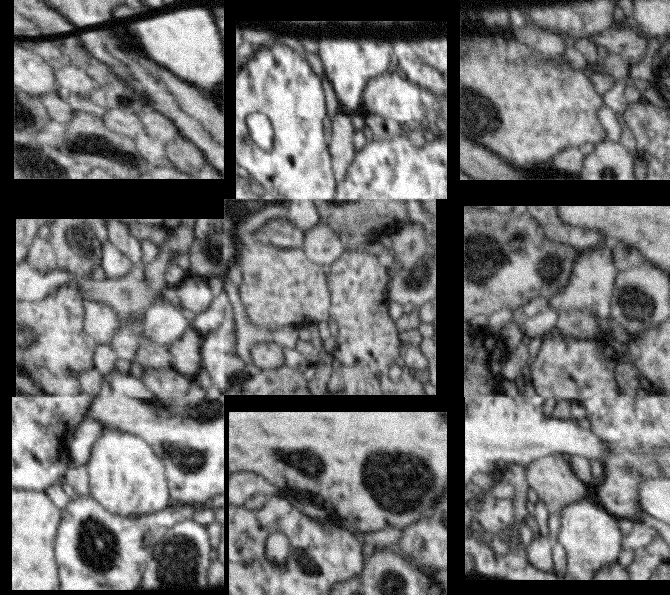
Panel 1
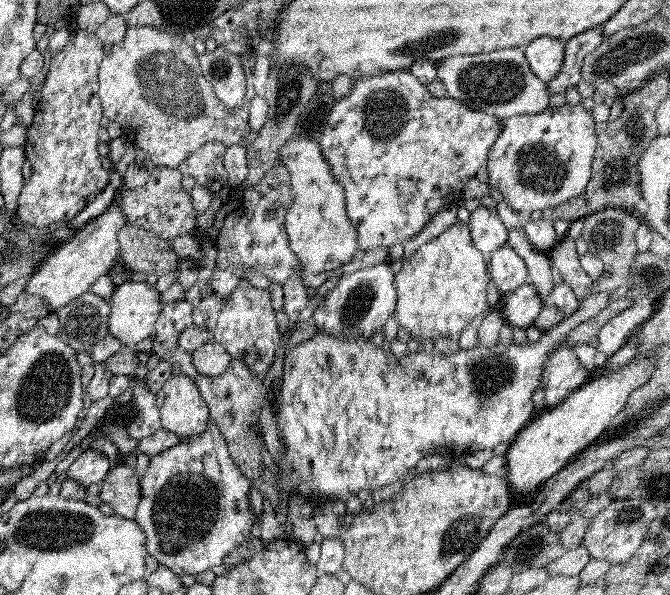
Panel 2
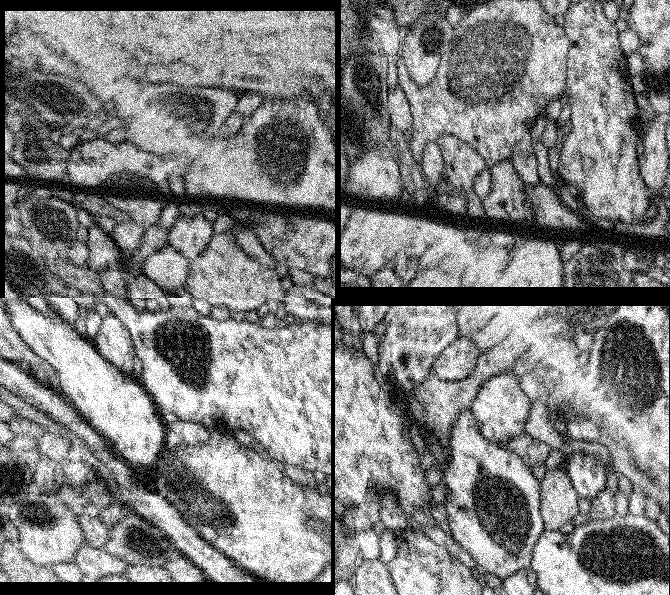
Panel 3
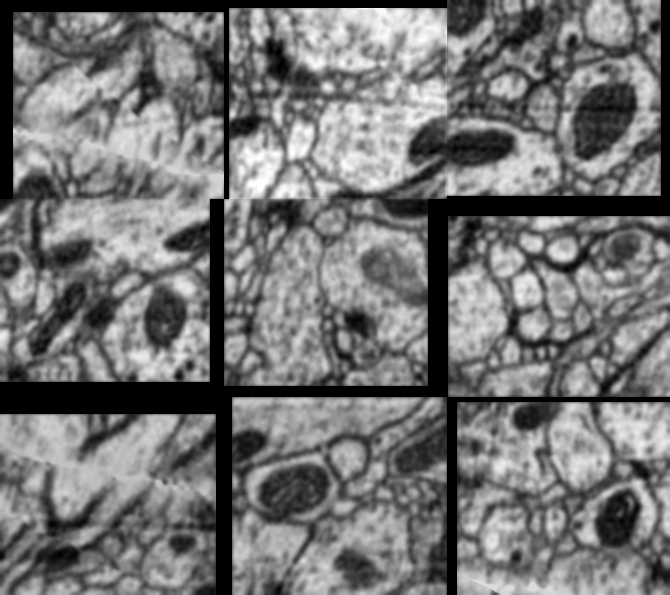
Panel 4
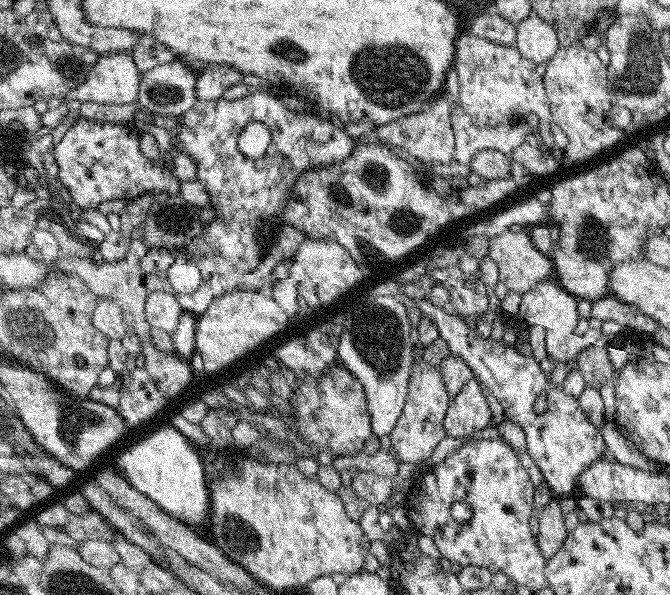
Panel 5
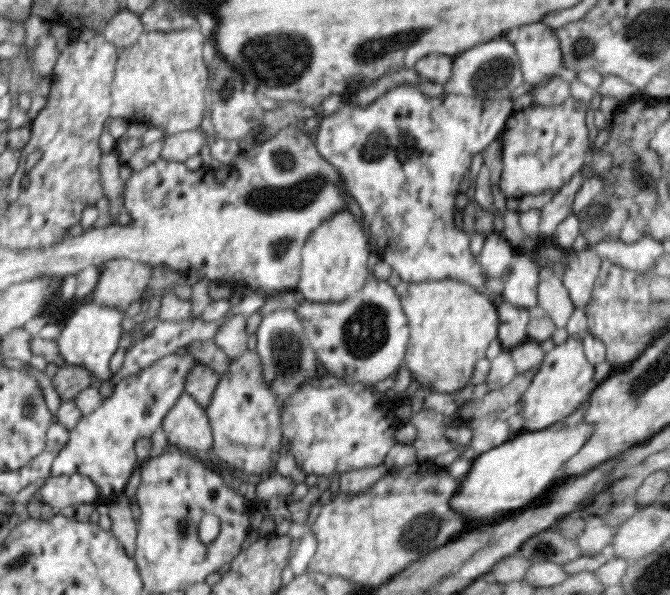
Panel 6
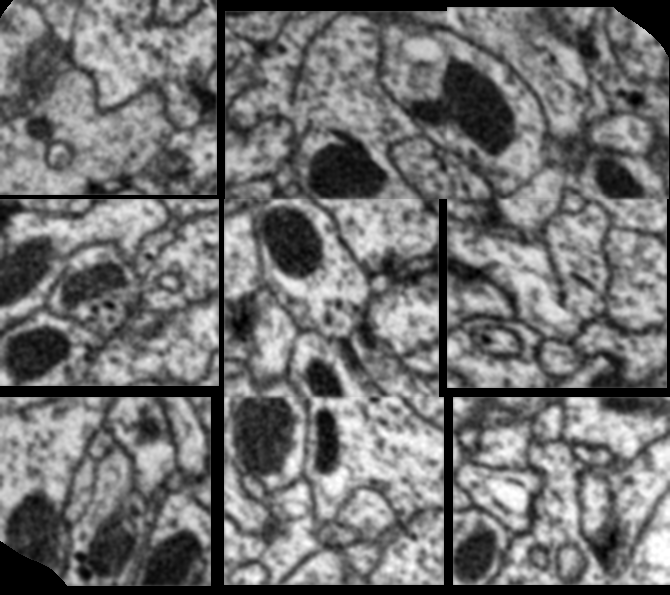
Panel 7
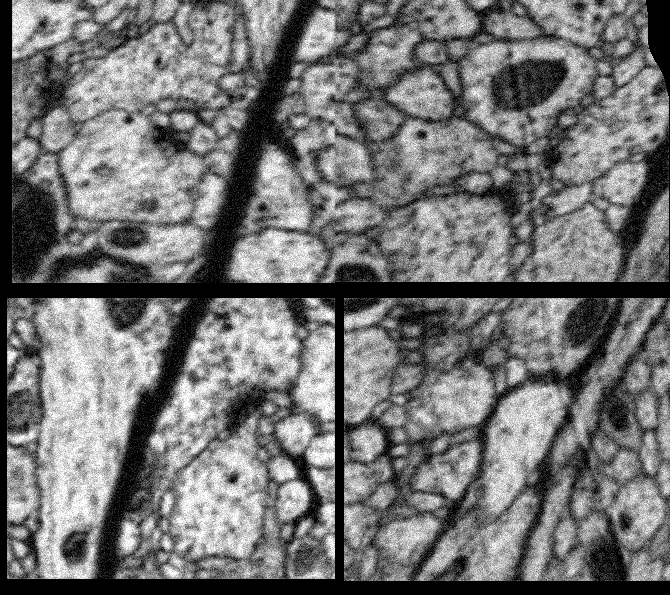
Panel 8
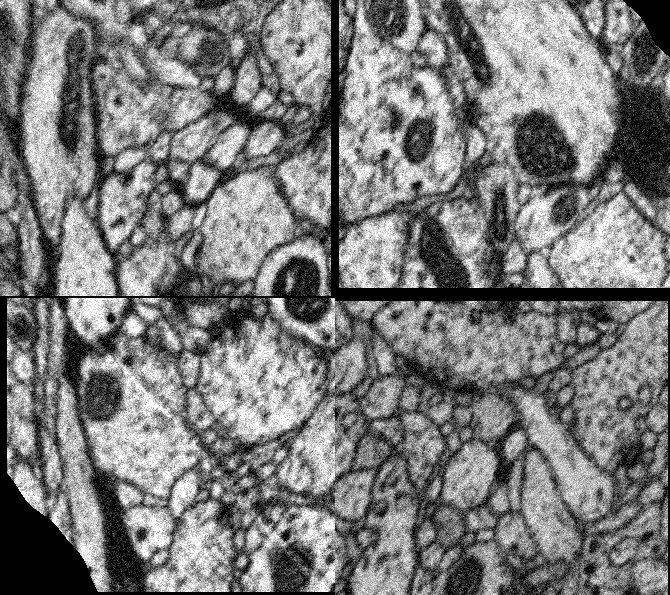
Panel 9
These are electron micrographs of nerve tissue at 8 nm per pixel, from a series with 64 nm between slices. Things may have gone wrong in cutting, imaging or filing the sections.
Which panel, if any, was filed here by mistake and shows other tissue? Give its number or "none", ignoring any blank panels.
7

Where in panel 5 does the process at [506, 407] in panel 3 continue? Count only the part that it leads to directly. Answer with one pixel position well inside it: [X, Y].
[469, 412]

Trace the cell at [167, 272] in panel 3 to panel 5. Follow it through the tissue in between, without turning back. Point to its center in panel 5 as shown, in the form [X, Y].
[162, 310]

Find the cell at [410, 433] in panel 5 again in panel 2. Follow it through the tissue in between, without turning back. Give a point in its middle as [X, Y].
[232, 403]

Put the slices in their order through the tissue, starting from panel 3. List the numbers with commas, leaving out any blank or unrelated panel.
3, 2, 4, 8, 9, 6, 1, 5

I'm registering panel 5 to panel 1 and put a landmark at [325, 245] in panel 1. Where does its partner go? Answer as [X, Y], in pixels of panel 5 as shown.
[539, 38]

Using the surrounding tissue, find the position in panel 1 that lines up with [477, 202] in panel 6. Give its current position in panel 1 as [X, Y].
[212, 239]

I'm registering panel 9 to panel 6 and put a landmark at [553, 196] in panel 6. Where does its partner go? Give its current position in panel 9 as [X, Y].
[262, 65]

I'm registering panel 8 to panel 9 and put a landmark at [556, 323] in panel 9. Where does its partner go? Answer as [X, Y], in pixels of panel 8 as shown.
[206, 153]

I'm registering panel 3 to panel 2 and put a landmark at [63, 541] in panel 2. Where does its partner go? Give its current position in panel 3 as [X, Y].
[606, 567]

